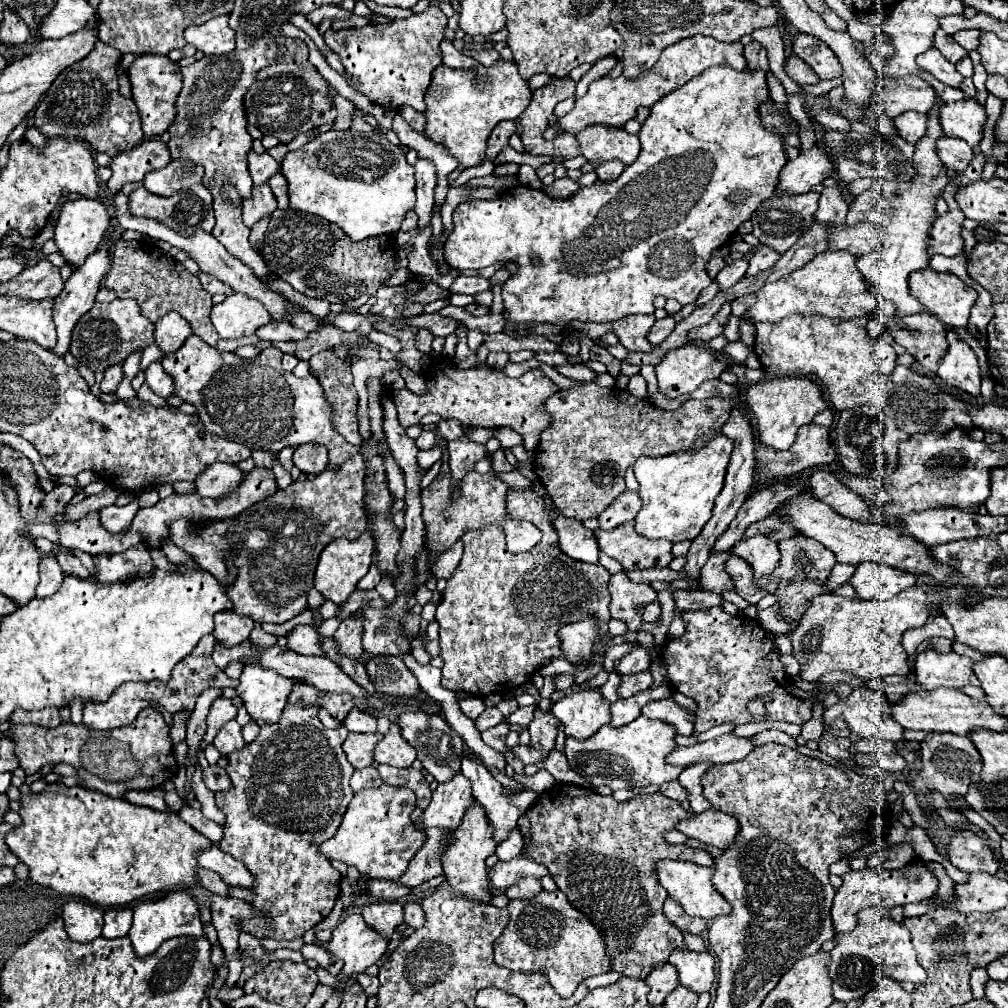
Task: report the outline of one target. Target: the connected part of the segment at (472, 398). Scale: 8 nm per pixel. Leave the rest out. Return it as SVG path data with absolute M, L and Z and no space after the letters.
M440 358L436 360L432 376L428 376L428 390L430 396L416 396L408 388L394 392L394 404L404 428L418 424L426 414L434 412L442 420L458 420L464 428L508 426L522 436L526 450L534 450L540 440L540 432L548 426L548 416L536 414L536 410L548 398L548 394L554 394L560 388L540 368L534 368L520 378L508 378L500 370L492 368L460 370L450 360Z

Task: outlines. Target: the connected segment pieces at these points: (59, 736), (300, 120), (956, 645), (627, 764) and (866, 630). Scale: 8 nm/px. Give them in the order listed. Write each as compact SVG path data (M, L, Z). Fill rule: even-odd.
M60 724L56 728L44 728L44 726L12 726L8 730L12 740L16 742L16 756L20 760L20 766L30 776L38 772L42 766L50 764L70 764L80 774L80 748L84 748L84 740L88 740L88 728L84 724Z
M288 38L288 52L280 64L272 64L260 72L256 84L244 96L244 110L248 124L256 126L262 134L274 136L280 142L290 142L294 136L308 132L322 124L332 124L330 98L332 86L320 76L320 72L308 60L308 46L298 38Z
M953 642L953 650L960 655L964 655L964 656L968 656L969 658L972 658L974 662L983 661L985 659L985 656L980 652L978 652L977 650L974 650L969 646L966 646L959 642Z
M638 716L632 724L620 728L612 728L606 724L586 740L574 740L572 736L566 736L564 754L568 758L568 766L594 786L604 784L612 790L634 790L650 784L662 786L664 782L676 780L678 774L684 770L664 762L664 756L672 752L672 748L676 748L674 736L676 732L672 732L668 724L660 720L648 720L646 716Z
M914 586L900 592L891 600L886 600L886 602L882 602L882 600L860 600L860 598L856 598L856 600L848 600L848 598L838 596L838 594L820 594L820 596L816 596L816 598L810 602L810 616L808 616L808 612L806 612L806 616L800 620L798 628L790 634L792 656L794 656L794 658L800 662L800 666L802 666L802 668L800 668L800 678L806 680L806 682L816 684L824 674L834 672L834 670L848 672L848 674L852 674L852 676L856 676L856 678L860 678L860 680L874 680L874 678L884 678L884 676L892 676L892 674L896 674L896 676L908 676L908 674L910 674L910 668L908 668L908 662L906 662L906 650L902 648L902 634L904 634L904 630L908 630L908 628L916 628L916 626L926 624L931 615L931 607L927 605L926 601L921 601L919 599L915 600L914 594L909 592L925 592L925 590L921 586Z

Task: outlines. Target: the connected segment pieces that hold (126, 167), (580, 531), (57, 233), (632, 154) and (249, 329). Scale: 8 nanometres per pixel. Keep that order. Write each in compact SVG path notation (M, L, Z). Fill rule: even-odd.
M146 138L136 148L114 156L110 164L112 178L106 184L112 192L118 192L128 182L142 182L148 170L164 168L170 160L170 150L160 138Z
M559 511L556 512L552 524L558 530L558 542L562 546L562 552L580 562L598 564L600 546L598 540L592 536L592 530L586 530L578 520L566 518Z
M80 198L80 200L68 200L58 216L56 222L56 230L54 230L54 242L60 250L60 254L72 262L74 266L84 264L84 260L98 248L98 244L102 242L106 230L110 224L110 216L104 208L102 202L98 200L88 200L88 198Z
M592 126L576 134L580 144L580 154L588 162L610 162L620 160L632 164L640 154L640 140L634 134L628 134L618 128Z
M232 294L216 304L210 318L216 332L226 340L254 336L262 324L270 322L266 308L258 300L240 294Z

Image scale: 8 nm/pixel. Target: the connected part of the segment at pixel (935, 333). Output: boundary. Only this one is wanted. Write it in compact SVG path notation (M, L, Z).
M930 312L894 316L892 322L888 322L888 332L920 362L926 376L936 376L940 358L948 348L946 326L936 316Z

